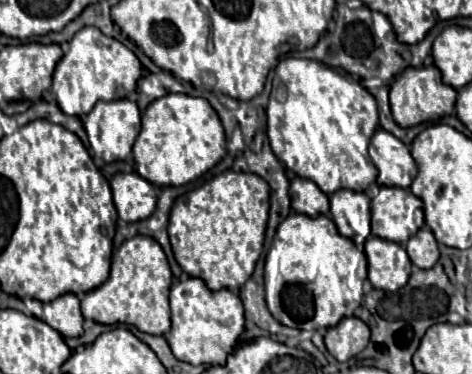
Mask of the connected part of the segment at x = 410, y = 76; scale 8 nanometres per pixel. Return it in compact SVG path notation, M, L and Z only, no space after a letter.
M408 67L390 87L392 115L400 127L414 127L420 123L442 119L454 111L454 103L456 103L456 91L442 83L442 75L436 67L422 67L422 69Z

